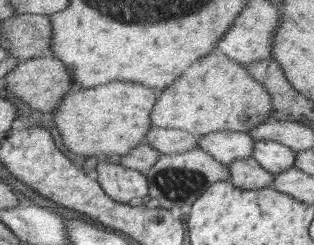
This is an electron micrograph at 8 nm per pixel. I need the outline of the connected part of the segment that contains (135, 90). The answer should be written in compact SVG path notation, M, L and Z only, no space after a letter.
M108 83L94 89L68 93L56 115L57 129L67 149L85 157L98 159L107 155L128 155L135 147L145 143L152 127L152 109L156 105L154 89L142 83Z

